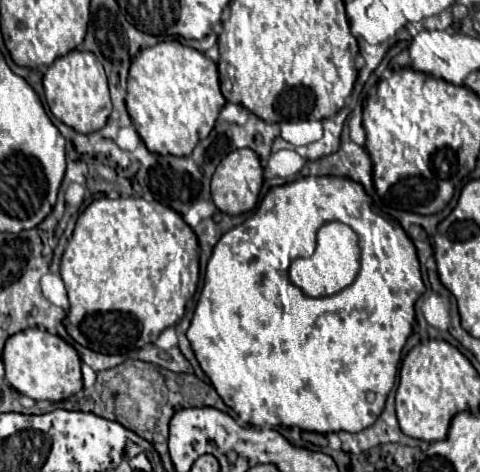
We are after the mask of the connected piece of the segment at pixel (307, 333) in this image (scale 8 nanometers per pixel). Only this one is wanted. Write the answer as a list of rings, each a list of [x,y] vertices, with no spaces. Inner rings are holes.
[[[303,177],[303,179],[297,179],[293,183],[273,187],[263,197],[261,205],[257,207],[257,211],[247,221],[243,221],[241,225],[229,229],[219,239],[219,243],[215,245],[213,255],[207,263],[203,291],[199,295],[197,307],[195,307],[195,315],[191,319],[187,339],[191,341],[191,347],[195,351],[195,357],[197,357],[199,365],[205,371],[205,375],[211,379],[211,383],[213,383],[215,391],[219,393],[219,397],[245,423],[257,425],[257,427],[285,425],[285,427],[299,427],[303,431],[315,431],[315,433],[331,433],[331,431],[335,431],[335,433],[337,431],[357,433],[357,431],[367,429],[369,425],[373,425],[373,421],[377,421],[377,417],[381,415],[381,409],[385,407],[385,399],[387,399],[389,391],[395,385],[403,345],[405,345],[407,337],[411,335],[411,327],[413,327],[413,321],[415,321],[415,301],[419,299],[419,295],[423,291],[425,291],[425,285],[423,285],[421,267],[419,267],[419,259],[417,259],[417,249],[415,249],[413,241],[407,237],[407,233],[403,231],[403,227],[397,221],[391,221],[391,219],[374,210],[373,199],[365,193],[361,183],[357,183],[349,177]],[[327,221],[347,223],[359,235],[361,269],[359,269],[359,275],[357,275],[353,285],[345,287],[343,291],[339,291],[331,297],[311,299],[311,297],[305,297],[295,285],[289,283],[287,267],[295,257],[311,257],[313,255],[313,251],[315,251],[315,233]]]

